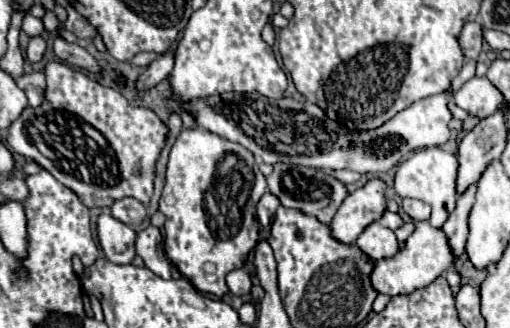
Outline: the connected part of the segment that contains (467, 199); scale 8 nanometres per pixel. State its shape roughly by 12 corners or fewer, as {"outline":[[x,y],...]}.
{"outline":[[476,187],[458,195],[442,227],[456,257],[464,253]]}

